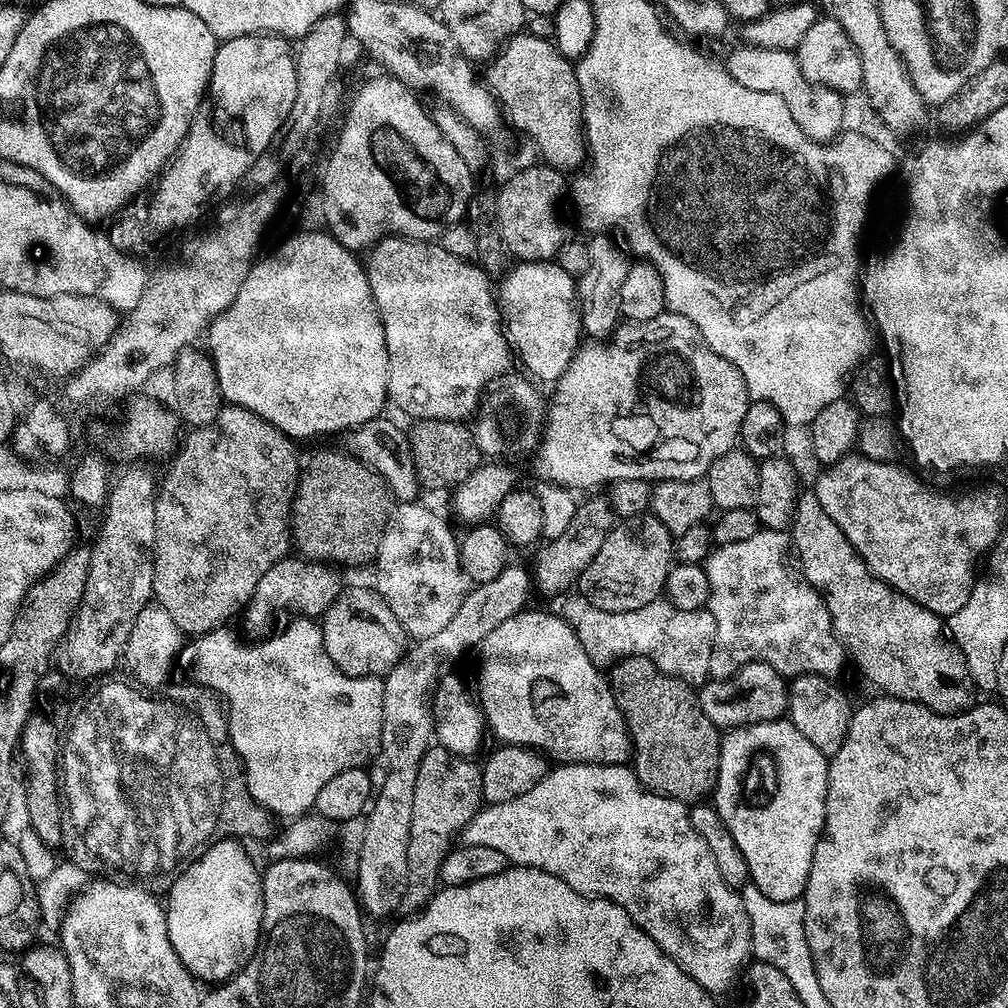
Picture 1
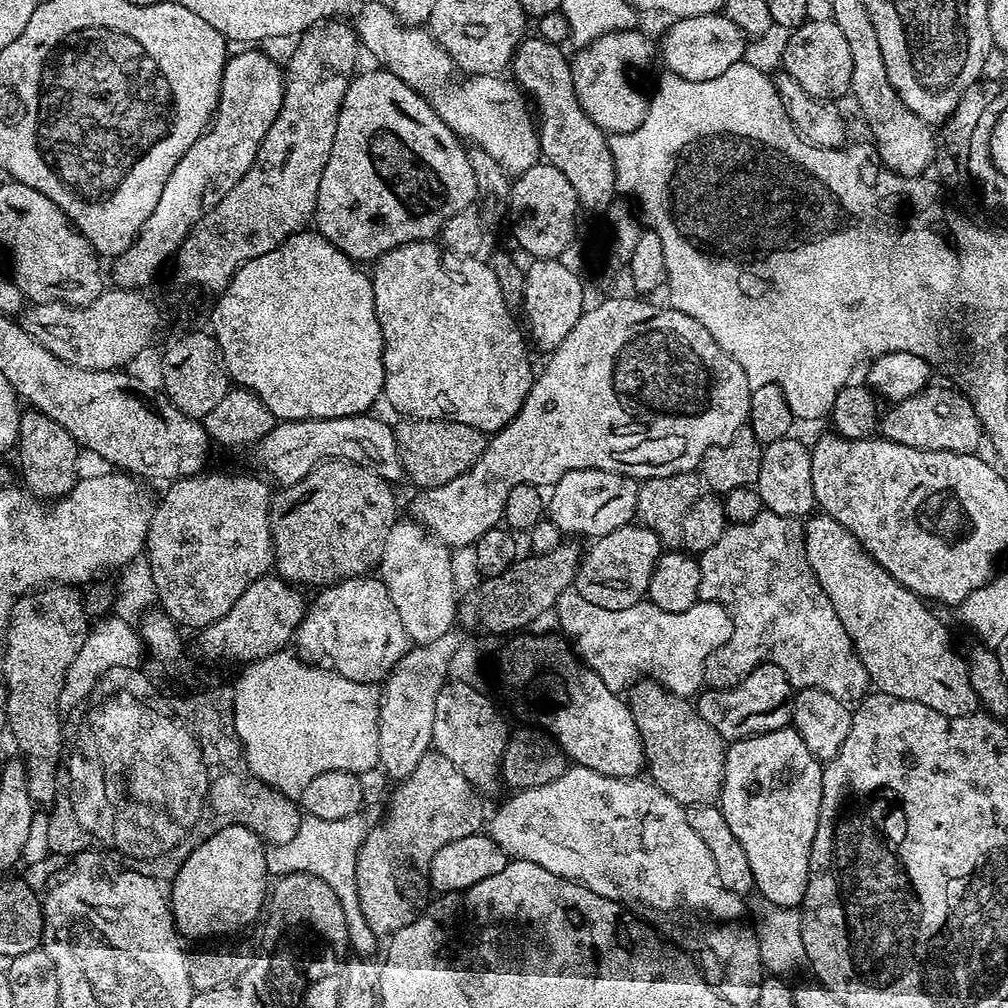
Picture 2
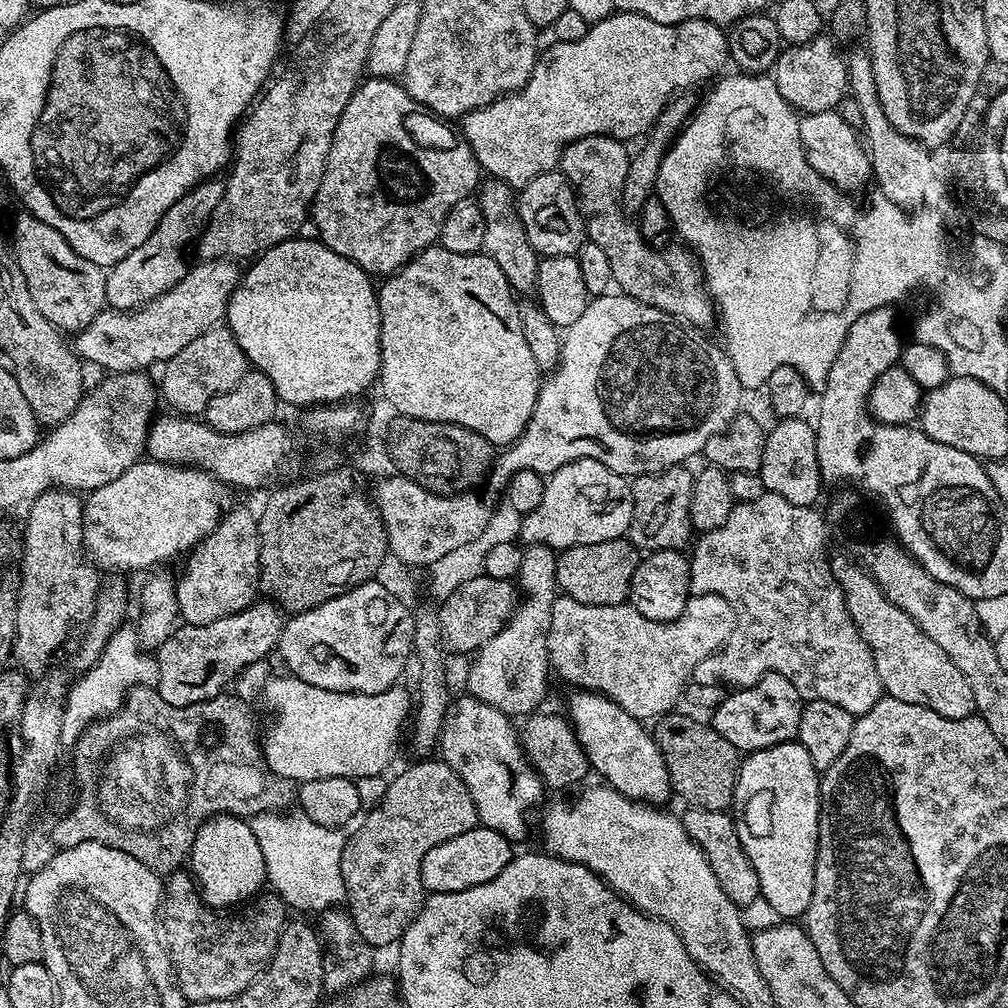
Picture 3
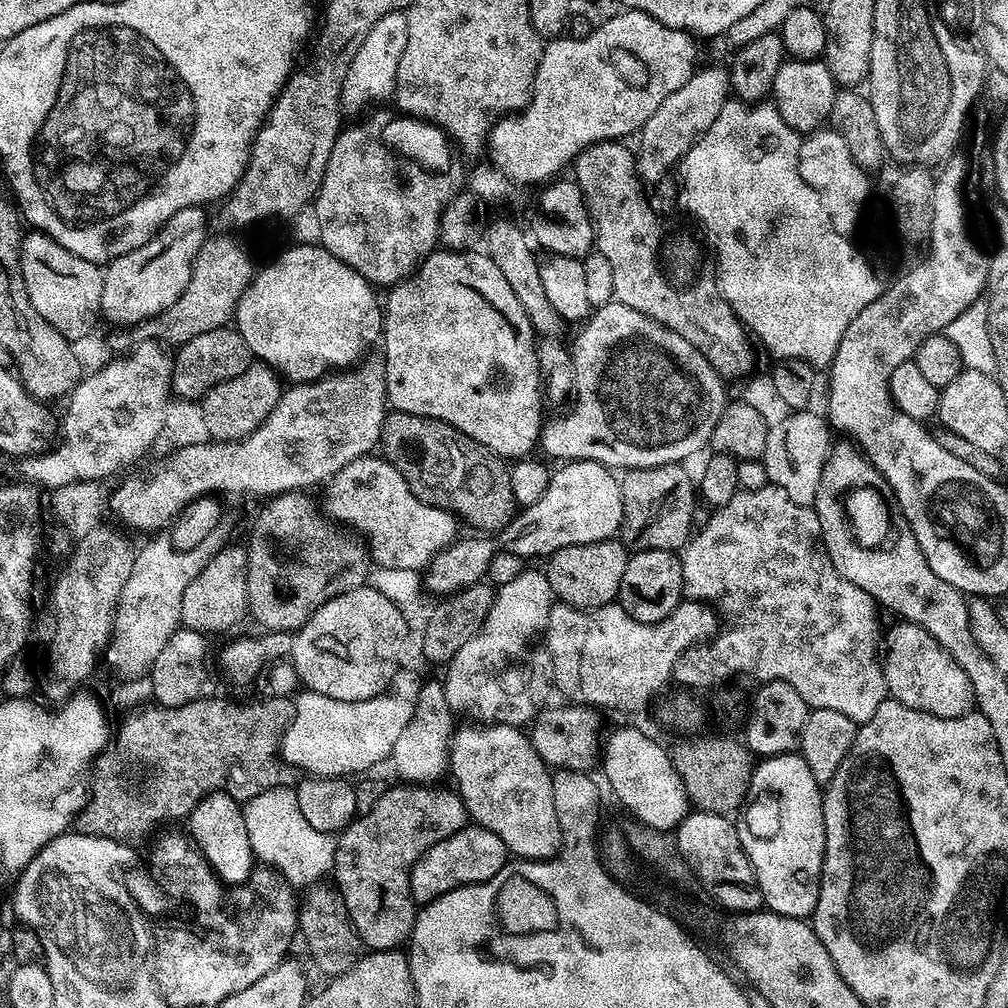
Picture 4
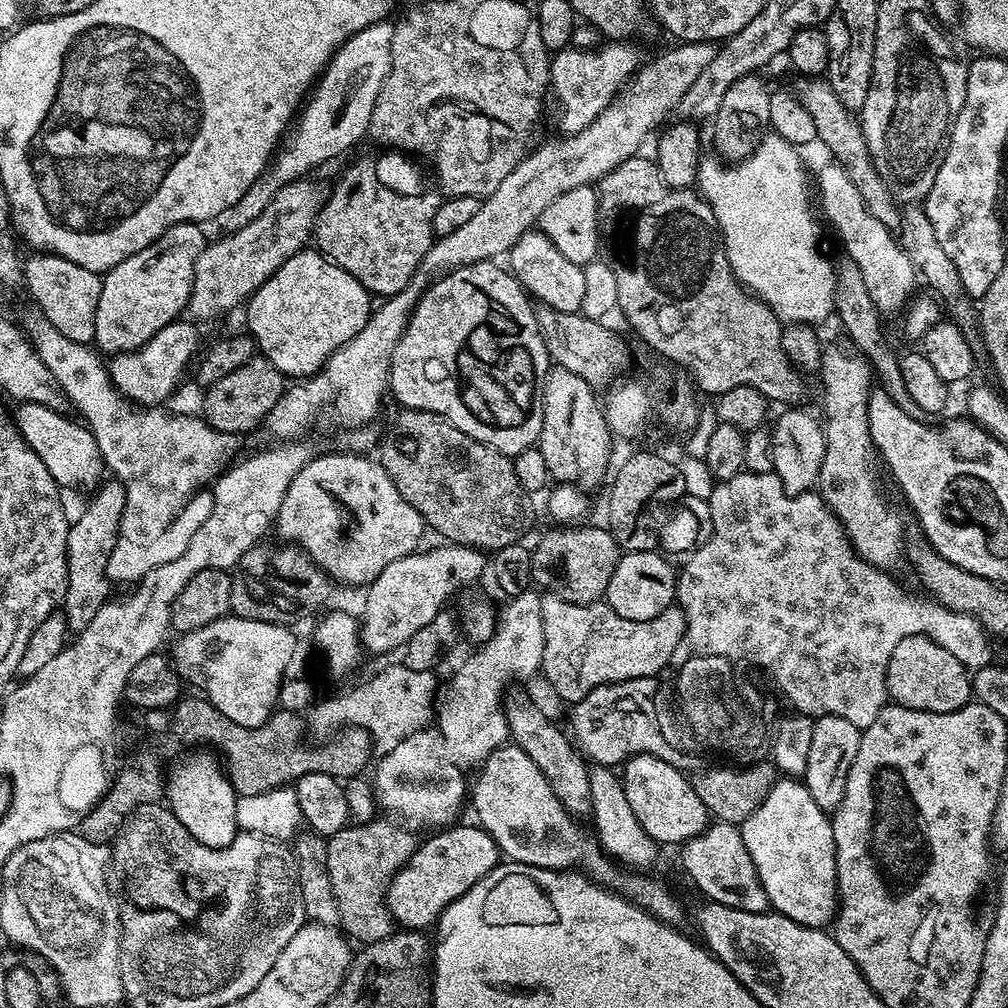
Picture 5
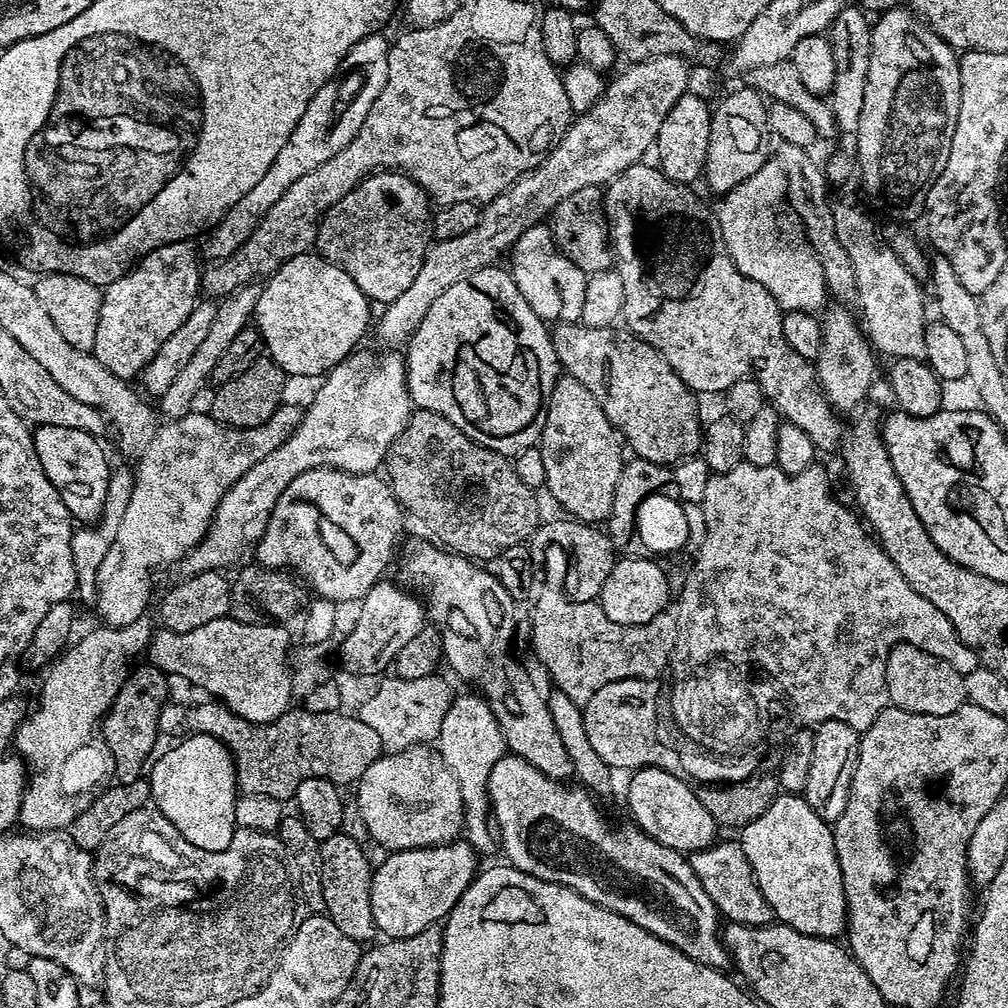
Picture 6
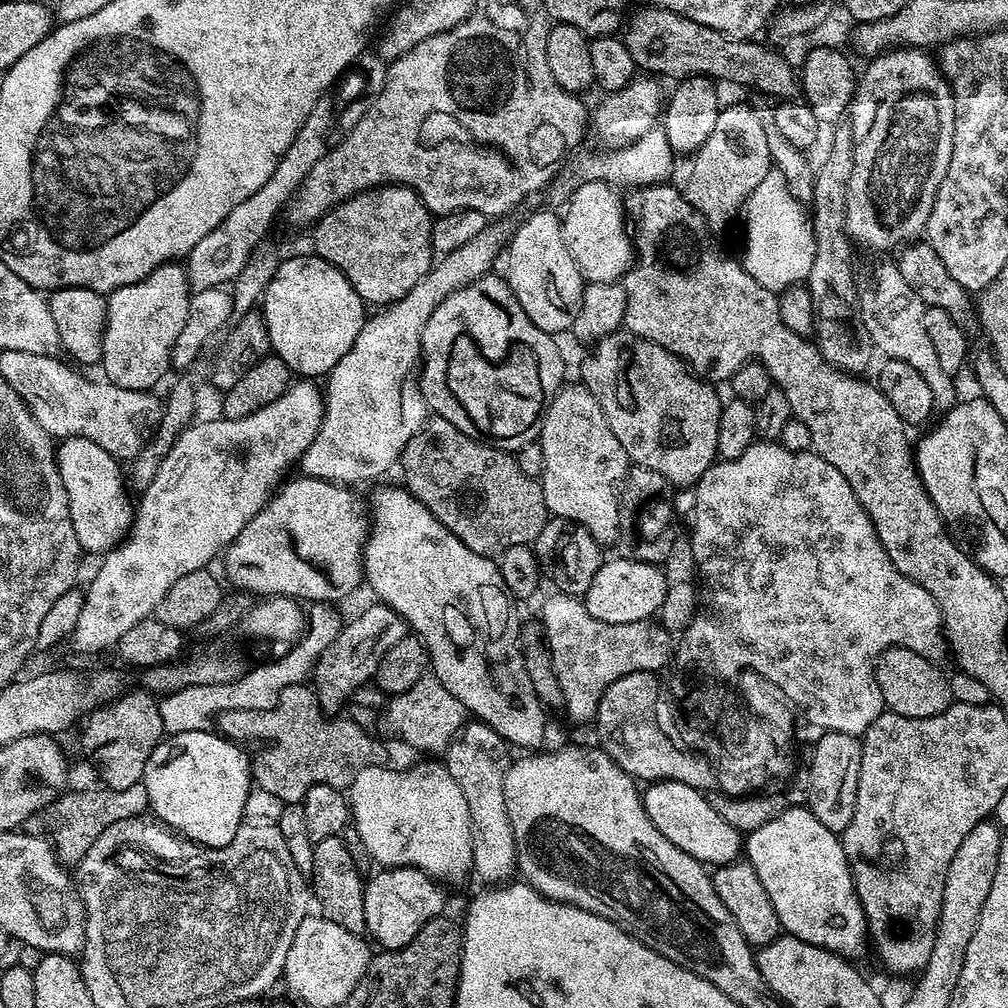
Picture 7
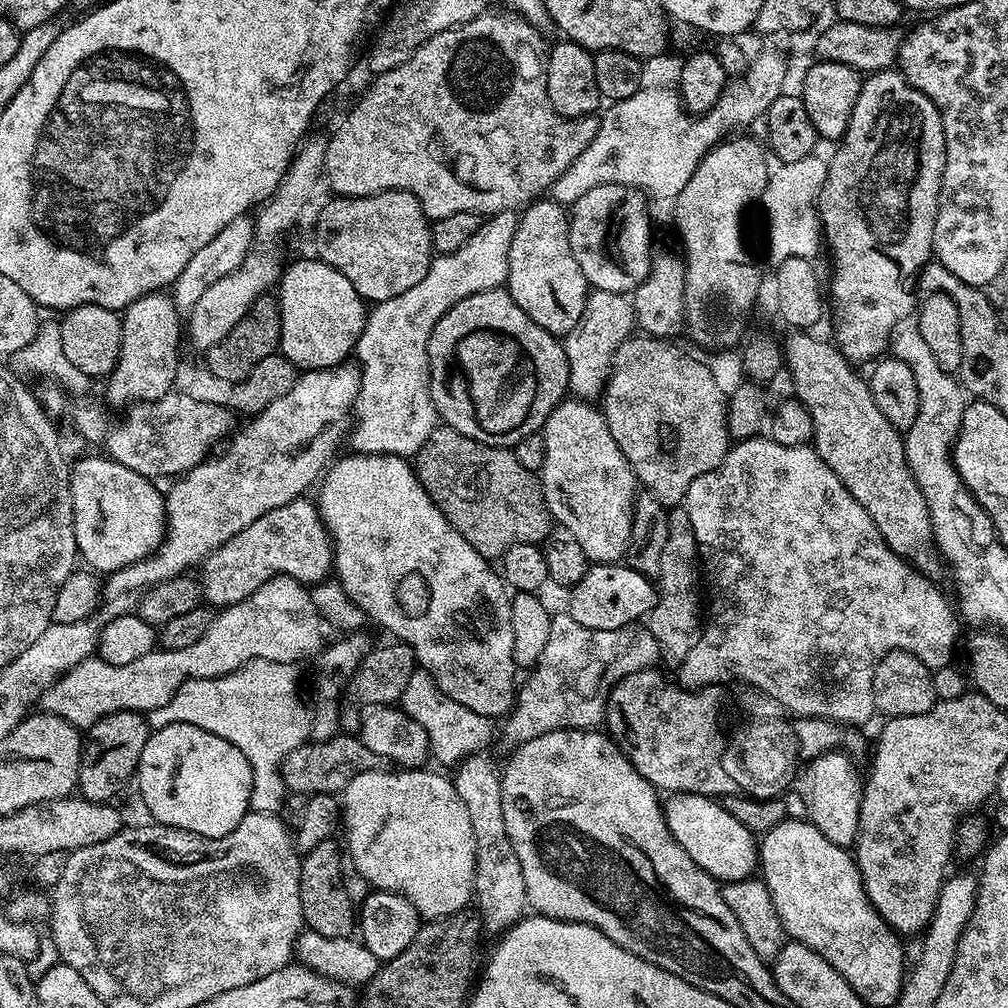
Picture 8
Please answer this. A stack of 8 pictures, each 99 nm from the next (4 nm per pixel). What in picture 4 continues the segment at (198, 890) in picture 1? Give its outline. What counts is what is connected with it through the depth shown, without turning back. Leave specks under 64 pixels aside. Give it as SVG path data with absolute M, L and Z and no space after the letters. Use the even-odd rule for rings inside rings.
M210 792L196 803L195 808L187 817L187 824L189 828L187 831L195 847L200 849L205 860L212 867L212 871L225 884L229 886L242 884L248 879L254 866L254 857L250 838L246 838L246 822L241 801L235 800L233 796L225 792Z

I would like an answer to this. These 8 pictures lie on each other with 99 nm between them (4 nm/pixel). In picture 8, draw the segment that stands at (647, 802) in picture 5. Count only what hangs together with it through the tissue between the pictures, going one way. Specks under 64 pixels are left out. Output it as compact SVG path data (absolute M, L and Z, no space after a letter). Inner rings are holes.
M689 792L669 795L663 801L664 821L670 826L676 844L698 862L717 882L730 880L747 880L758 868L758 840L752 831L734 814L725 810L723 803L710 796L699 796Z

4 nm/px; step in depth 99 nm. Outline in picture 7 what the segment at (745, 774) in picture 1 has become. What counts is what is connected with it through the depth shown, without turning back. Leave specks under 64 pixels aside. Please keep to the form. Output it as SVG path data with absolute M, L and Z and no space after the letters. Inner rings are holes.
M785 807L784 811L770 818L766 826L758 826L758 830L747 833L746 859L754 866L758 878L762 878L762 886L766 886L766 894L770 894L770 902L774 902L780 927L787 935L797 936L802 942L837 952L845 958L857 958L869 951L868 920L864 917L864 907L860 905L840 837L826 830L807 807Z

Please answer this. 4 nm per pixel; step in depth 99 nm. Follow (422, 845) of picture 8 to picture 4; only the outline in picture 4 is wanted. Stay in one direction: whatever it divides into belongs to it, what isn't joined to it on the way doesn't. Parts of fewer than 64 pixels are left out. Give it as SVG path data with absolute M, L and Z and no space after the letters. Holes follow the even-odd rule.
M439 679L421 683L418 690L418 703L414 706L412 720L406 722L398 742L394 742L394 750L390 764L396 767L401 781L411 782L416 786L432 786L437 783L440 775L447 773L450 768L450 745L454 735L452 728L454 713L446 703L444 685Z

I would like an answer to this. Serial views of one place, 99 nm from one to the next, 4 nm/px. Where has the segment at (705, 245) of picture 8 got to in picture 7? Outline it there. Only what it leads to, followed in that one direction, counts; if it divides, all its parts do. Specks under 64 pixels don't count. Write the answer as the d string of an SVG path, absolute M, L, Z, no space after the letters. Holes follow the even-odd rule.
M751 103L732 104L721 107L718 114L718 122L714 122L714 131L706 142L691 157L692 173L688 176L688 188L686 195L689 202L704 215L713 229L719 230L723 224L728 224L732 219L741 215L744 207L744 199L766 178L766 174L773 171L774 165L769 149L769 143L766 142L766 131L762 130L761 122L758 122L758 114Z

